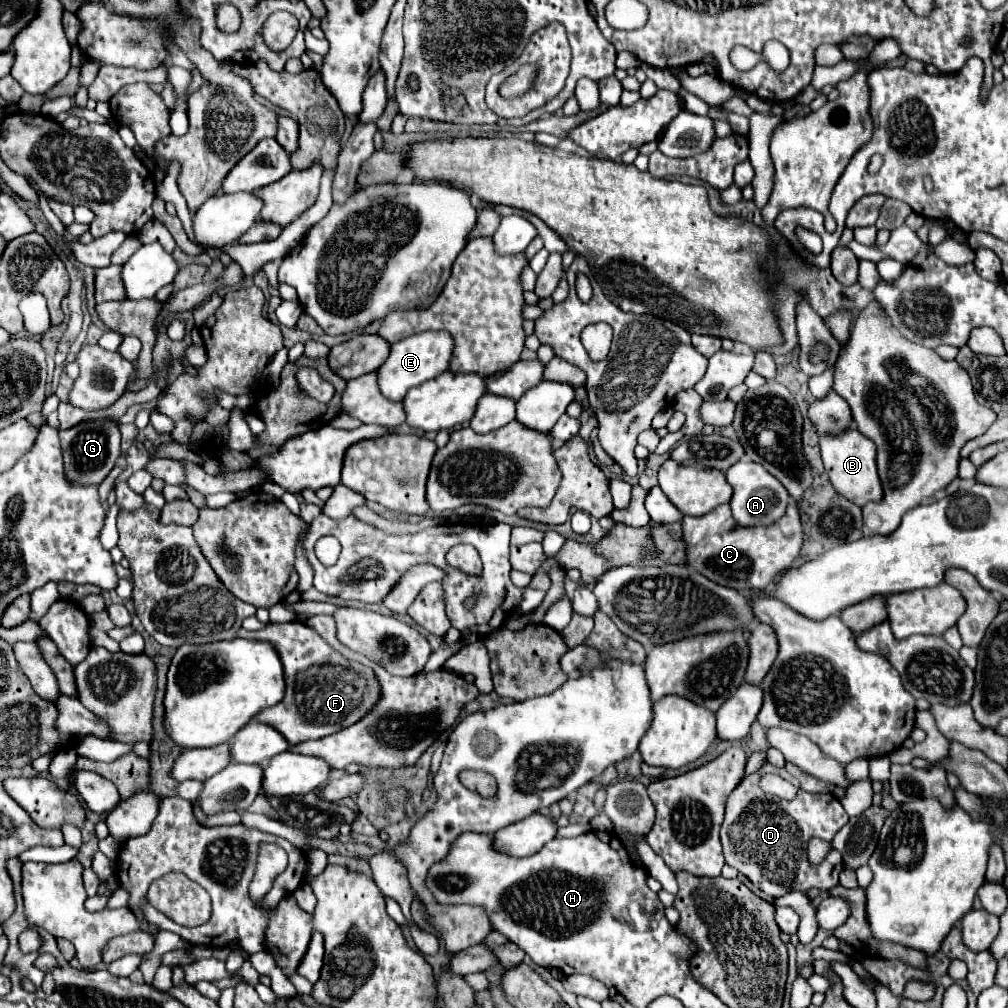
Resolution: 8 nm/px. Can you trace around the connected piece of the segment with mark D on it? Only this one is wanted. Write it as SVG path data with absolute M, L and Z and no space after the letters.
M769 762L761 766L759 772L747 776L727 798L725 818L721 824L721 844L725 862L733 868L737 868L743 876L747 876L753 886L763 890L765 894L779 898L785 896L791 890L807 892L809 888L829 890L839 884L839 872L843 870L841 854L831 848L827 852L823 864L813 866L807 860L807 844L811 838L821 838L825 842L833 842L833 836L837 830L841 830L849 816L843 810L841 802L827 794L807 794L799 790L795 800L783 800L771 794L765 794L759 788L761 774L775 772L789 780L793 786L799 786L797 778L793 778L785 768L777 768Z

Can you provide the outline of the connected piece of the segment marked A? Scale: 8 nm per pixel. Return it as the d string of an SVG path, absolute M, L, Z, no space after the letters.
M739 460L737 464L733 464L725 472L725 478L727 478L727 482L733 488L733 498L731 498L729 506L731 506L733 518L735 518L735 522L739 526L743 526L743 528L749 528L749 526L771 526L773 520L779 520L779 516L783 516L783 512L785 512L785 508L789 504L789 492L761 464Z

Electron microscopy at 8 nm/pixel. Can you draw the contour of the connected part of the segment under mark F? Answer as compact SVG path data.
M295 620L287 624L267 624L263 630L239 630L239 638L273 644L285 672L285 696L279 704L265 708L255 716L257 722L273 726L289 744L317 740L355 724L379 698L379 684L369 666L343 658L313 628Z

